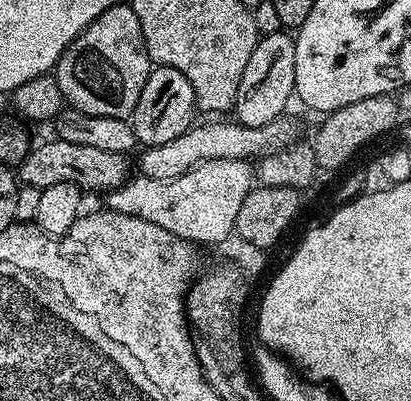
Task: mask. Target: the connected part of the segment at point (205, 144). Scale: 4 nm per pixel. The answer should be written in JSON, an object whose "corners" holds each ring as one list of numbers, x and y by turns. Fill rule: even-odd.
{"corners":[[284,114,274,119,273,122,259,127,245,126,236,120,209,122,201,126,194,125,185,134,173,139,172,142,142,149,139,164,137,160,138,173,154,180,168,180,169,178,179,177,181,173,187,172,201,161,211,161,217,158,259,160,269,154,279,153,288,145,296,143,298,139,299,126,290,116]]}

